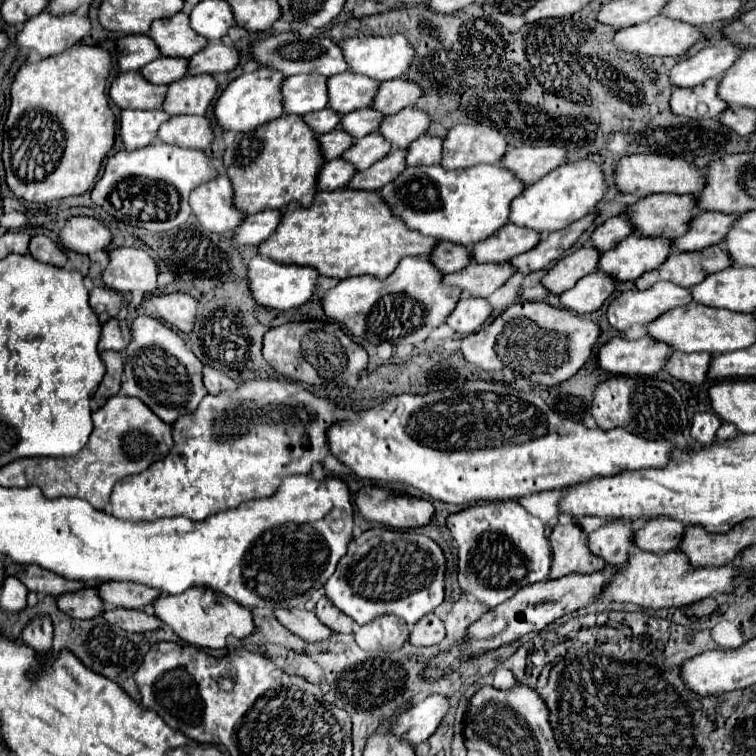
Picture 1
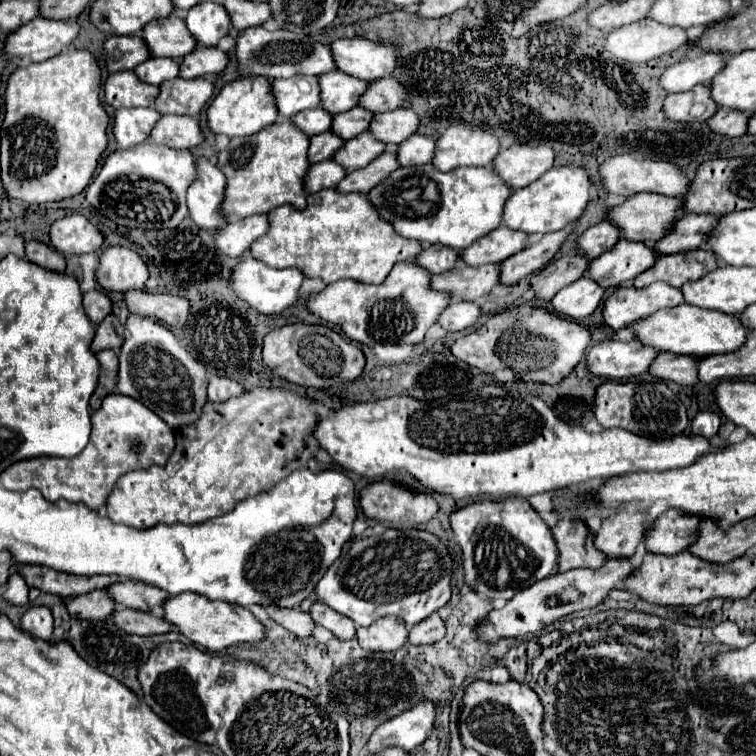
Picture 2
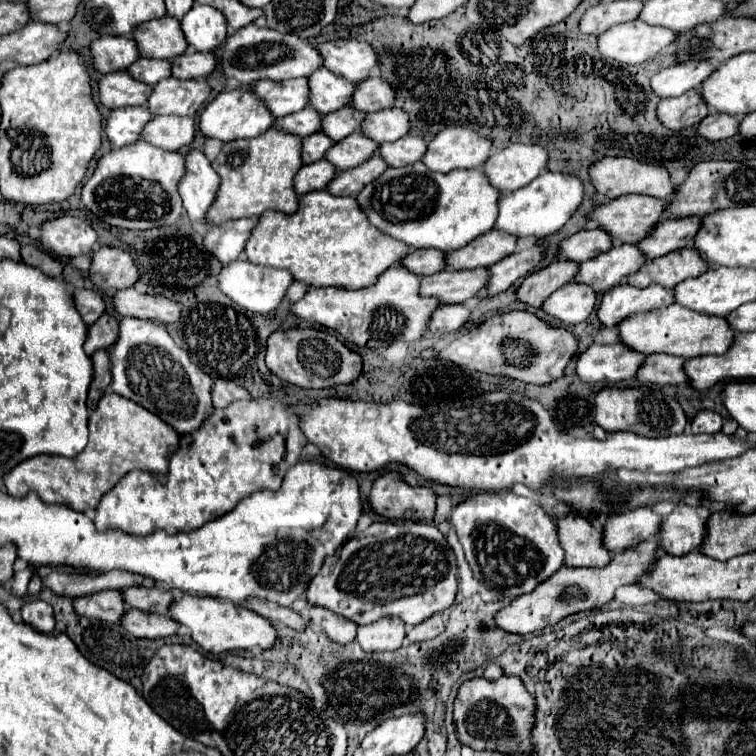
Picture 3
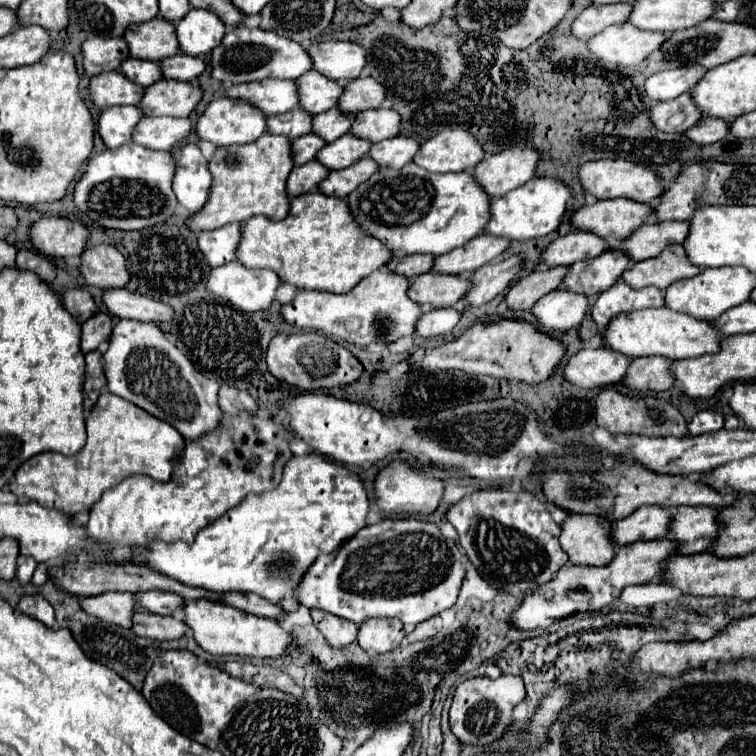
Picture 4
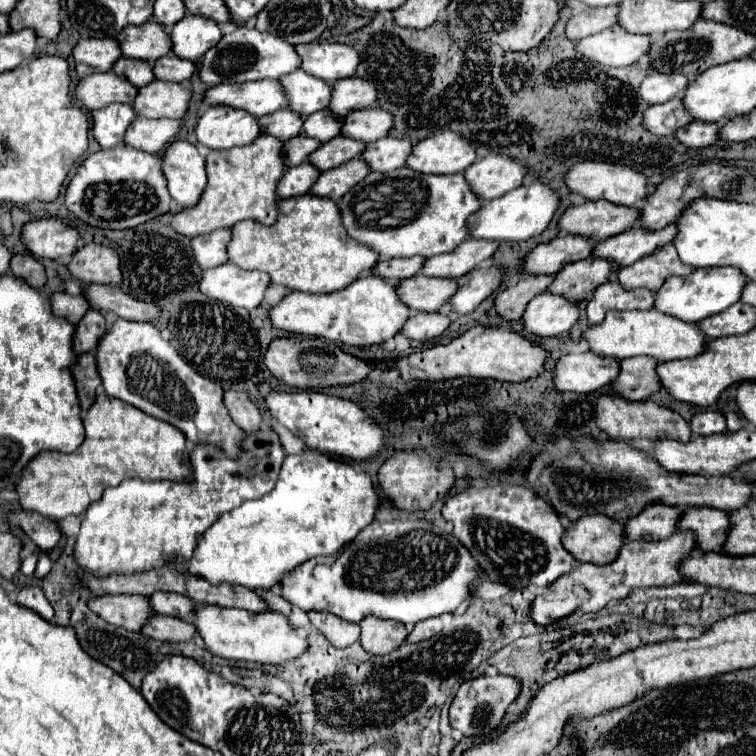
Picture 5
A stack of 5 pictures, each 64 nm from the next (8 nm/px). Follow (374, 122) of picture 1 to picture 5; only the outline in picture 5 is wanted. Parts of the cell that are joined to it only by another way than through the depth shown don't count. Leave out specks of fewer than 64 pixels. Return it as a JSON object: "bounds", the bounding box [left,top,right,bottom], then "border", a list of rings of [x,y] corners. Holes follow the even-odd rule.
{"bounds":[302,110,342,142],"border":[[[322,110],[322,112],[314,112],[308,118],[304,118],[302,130],[306,136],[328,142],[340,134],[340,124],[342,120],[338,120],[330,110]]]}

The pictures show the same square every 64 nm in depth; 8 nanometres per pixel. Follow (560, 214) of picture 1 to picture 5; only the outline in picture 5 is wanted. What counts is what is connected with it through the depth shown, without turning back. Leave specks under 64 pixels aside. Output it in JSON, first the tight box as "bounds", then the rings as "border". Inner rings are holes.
{"bounds":[466,182,558,242],"border":[[[540,182],[522,184],[520,188],[506,192],[504,196],[500,196],[496,200],[486,202],[478,212],[474,212],[466,222],[468,238],[492,240],[492,242],[528,240],[528,238],[538,236],[546,230],[556,208],[558,208],[558,196],[546,184],[540,184]]]}

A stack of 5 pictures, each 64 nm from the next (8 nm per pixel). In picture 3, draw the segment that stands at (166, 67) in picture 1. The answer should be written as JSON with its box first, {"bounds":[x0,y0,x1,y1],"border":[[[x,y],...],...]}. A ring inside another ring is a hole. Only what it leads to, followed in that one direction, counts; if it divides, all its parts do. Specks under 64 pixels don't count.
{"bounds":[128,58,170,84],"border":[[[138,58],[134,64],[130,64],[128,74],[132,78],[136,78],[138,82],[144,84],[158,84],[160,80],[170,76],[170,62],[168,60],[146,60],[146,58]]]}

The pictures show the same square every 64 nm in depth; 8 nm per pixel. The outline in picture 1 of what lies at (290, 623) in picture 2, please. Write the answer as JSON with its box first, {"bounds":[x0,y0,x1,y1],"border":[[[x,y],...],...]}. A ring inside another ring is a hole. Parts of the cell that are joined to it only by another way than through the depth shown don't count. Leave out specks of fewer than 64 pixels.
{"bounds":[274,608,330,642],"border":[[[276,608],[274,616],[282,626],[286,626],[292,634],[304,638],[306,642],[318,642],[330,634],[330,630],[316,618],[314,612]]]}

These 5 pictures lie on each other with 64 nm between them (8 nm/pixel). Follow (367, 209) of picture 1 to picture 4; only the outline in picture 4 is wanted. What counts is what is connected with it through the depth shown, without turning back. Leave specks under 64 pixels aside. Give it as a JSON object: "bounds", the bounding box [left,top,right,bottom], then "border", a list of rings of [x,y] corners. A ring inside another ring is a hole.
{"bounds":[236,192,392,292],"border":[[[308,192],[302,196],[296,196],[290,200],[290,214],[280,220],[272,222],[264,216],[254,216],[242,222],[240,230],[242,238],[236,248],[236,260],[244,264],[246,268],[268,268],[278,274],[278,278],[286,284],[296,286],[298,290],[320,290],[320,292],[348,292],[362,280],[362,276],[368,276],[370,272],[384,266],[392,254],[378,244],[378,240],[372,240],[366,236],[366,232],[360,232],[358,224],[350,220],[350,212],[346,212],[346,202],[340,198],[330,198],[320,192]]]}

